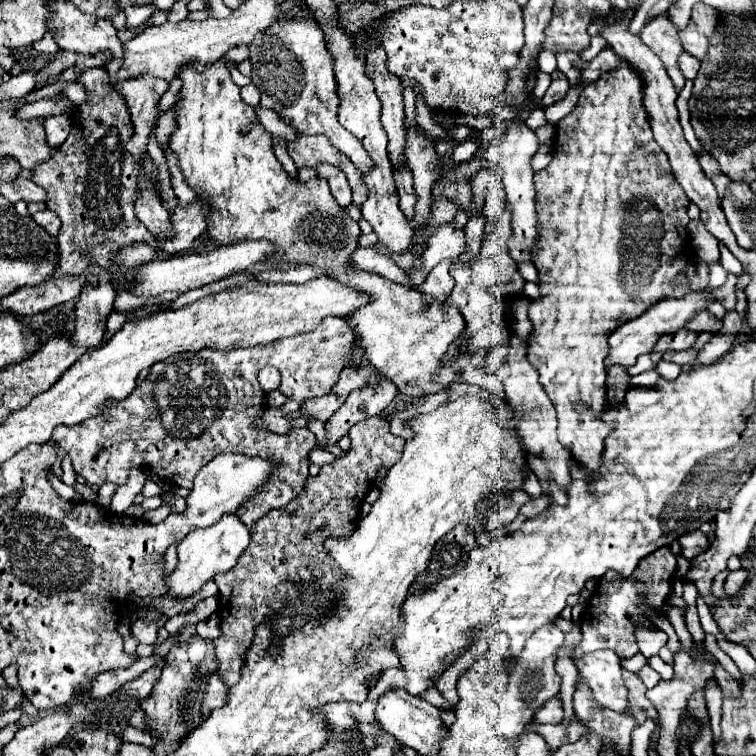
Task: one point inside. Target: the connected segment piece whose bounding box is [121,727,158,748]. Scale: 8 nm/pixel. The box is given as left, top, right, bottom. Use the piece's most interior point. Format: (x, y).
(130, 734)

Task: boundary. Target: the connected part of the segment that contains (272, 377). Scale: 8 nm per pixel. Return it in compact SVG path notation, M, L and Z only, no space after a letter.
M270 365L264 367L260 373L258 373L258 381L260 381L260 387L264 393L270 393L270 391L276 391L280 387L280 373L278 369L272 369Z

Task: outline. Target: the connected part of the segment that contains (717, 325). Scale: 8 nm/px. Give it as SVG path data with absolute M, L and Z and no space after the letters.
M706 309L697 312L684 327L694 333L718 333L722 329L722 319Z

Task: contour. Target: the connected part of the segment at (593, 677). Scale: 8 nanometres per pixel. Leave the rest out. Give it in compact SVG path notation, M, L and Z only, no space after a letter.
M608 649L588 653L582 659L576 659L576 667L580 671L580 681L590 685L598 703L606 703L608 709L616 709L620 713L628 713L628 691L624 689L622 667L616 653Z

